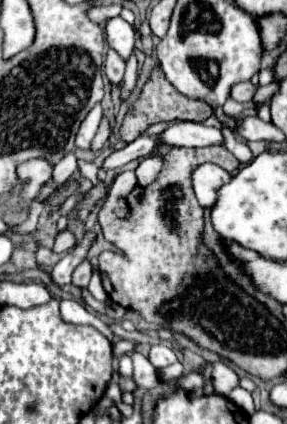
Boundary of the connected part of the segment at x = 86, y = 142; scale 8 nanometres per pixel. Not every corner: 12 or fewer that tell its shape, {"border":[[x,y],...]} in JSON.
{"border":[[92,107],[76,133],[76,147],[90,149],[102,119],[102,107]]}

